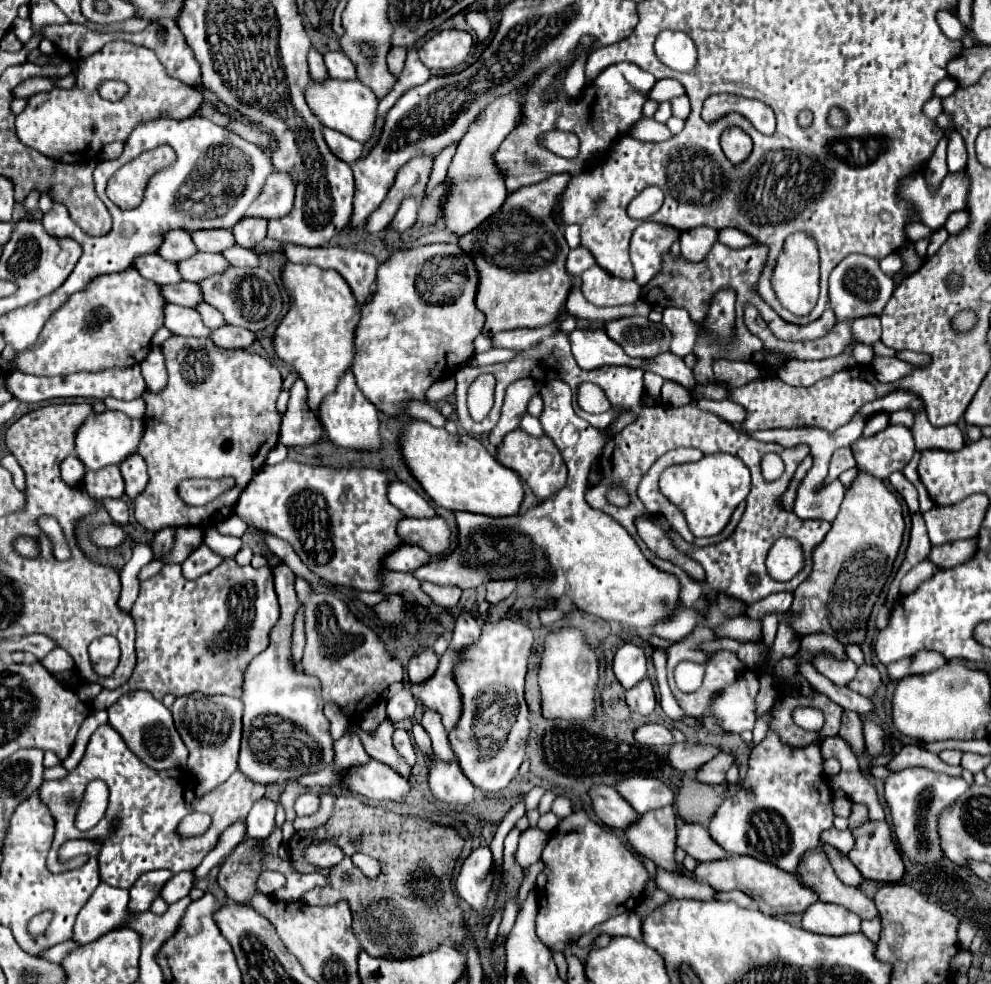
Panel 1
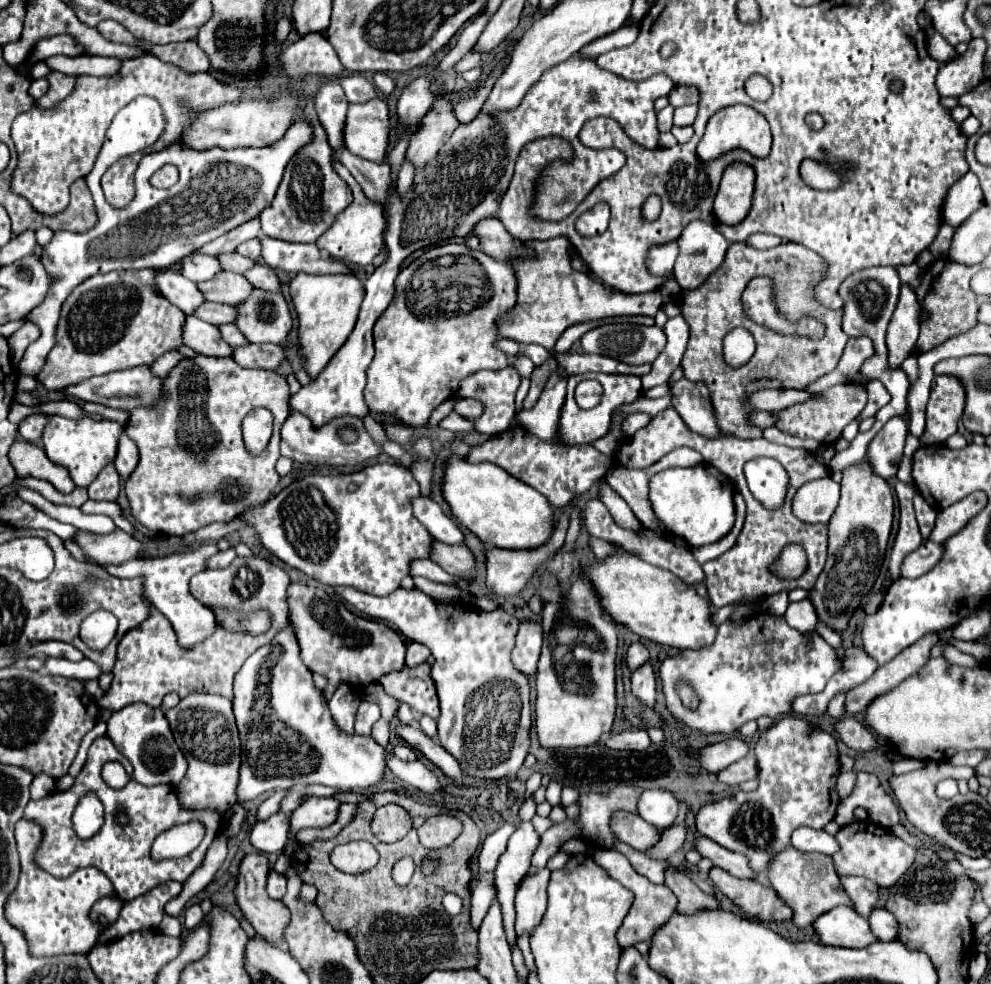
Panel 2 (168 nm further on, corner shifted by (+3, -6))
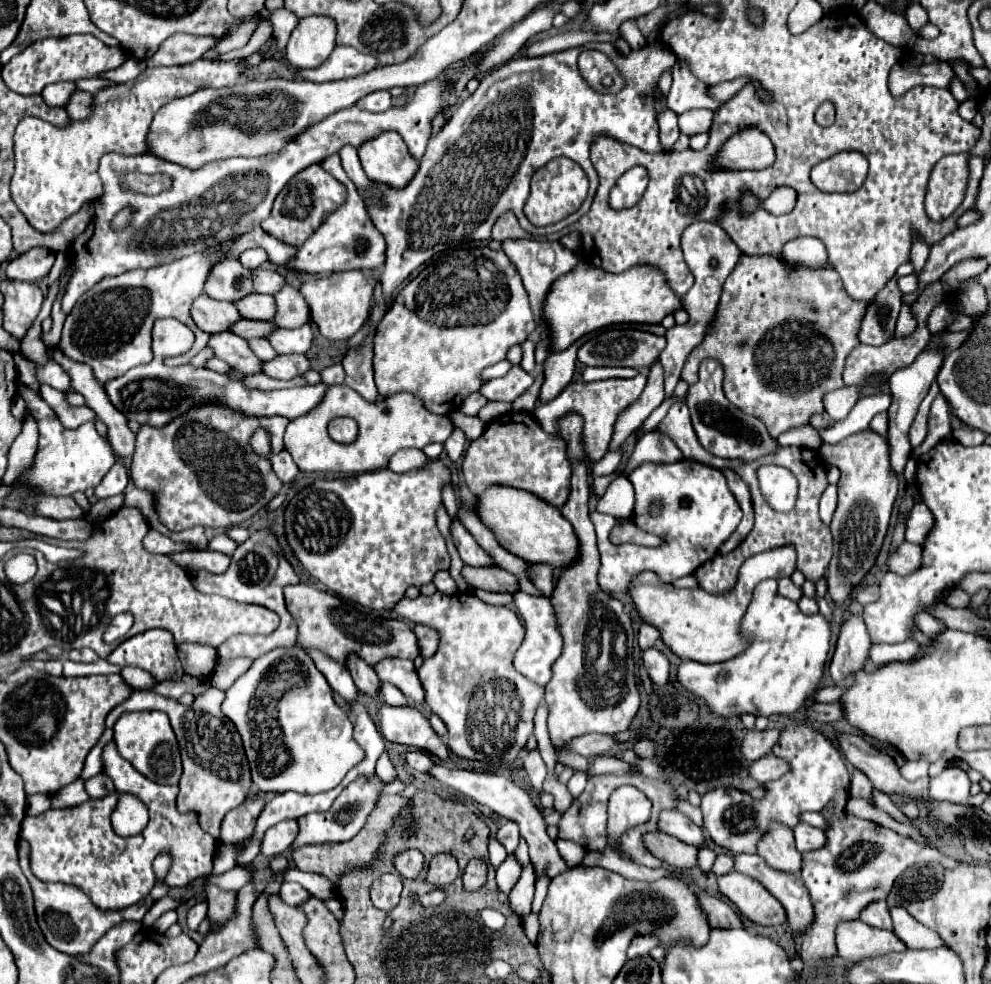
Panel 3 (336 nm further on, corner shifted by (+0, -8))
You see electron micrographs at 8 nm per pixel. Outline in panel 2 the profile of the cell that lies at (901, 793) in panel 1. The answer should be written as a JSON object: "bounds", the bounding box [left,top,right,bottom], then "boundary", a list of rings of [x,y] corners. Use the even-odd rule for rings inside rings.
{"bounds":[937,779,959,799],"boundary":[[[943,779],[939,785],[937,785],[937,795],[943,797],[943,799],[951,799],[959,793],[957,789],[957,781],[955,779]]]}

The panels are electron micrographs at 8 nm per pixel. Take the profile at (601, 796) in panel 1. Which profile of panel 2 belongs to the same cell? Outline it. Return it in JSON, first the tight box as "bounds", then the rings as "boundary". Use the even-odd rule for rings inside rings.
{"bounds":[613,811,661,851],"boundary":[[[625,811],[615,813],[613,817],[613,833],[627,845],[631,845],[637,851],[647,851],[653,845],[659,843],[661,831],[647,821],[643,821],[639,815],[631,815]]]}

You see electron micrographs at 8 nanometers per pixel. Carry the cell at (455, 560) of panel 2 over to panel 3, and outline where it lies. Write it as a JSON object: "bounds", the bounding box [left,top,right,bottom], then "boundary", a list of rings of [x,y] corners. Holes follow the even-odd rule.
{"bounds":[462,567,516,593],"boundary":[[[462,567],[464,581],[474,589],[490,589],[490,591],[506,591],[516,593],[516,577],[498,567]]]}

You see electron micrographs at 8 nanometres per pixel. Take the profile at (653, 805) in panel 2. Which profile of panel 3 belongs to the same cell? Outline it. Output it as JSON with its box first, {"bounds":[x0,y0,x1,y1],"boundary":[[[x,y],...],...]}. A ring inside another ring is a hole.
{"bounds":[658,809,706,845],"boundary":[[[668,809],[668,811],[660,813],[658,829],[668,835],[674,835],[676,839],[682,839],[684,843],[690,843],[690,845],[700,845],[702,841],[706,841],[702,827],[694,825],[684,813],[680,813],[676,809]]]}

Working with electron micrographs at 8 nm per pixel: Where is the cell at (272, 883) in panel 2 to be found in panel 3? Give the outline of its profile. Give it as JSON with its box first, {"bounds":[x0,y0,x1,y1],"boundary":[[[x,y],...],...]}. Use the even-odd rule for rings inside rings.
{"bounds":[278,883,308,905],"boundary":[[[282,883],[278,895],[286,905],[298,905],[308,897],[308,891],[298,883]]]}

